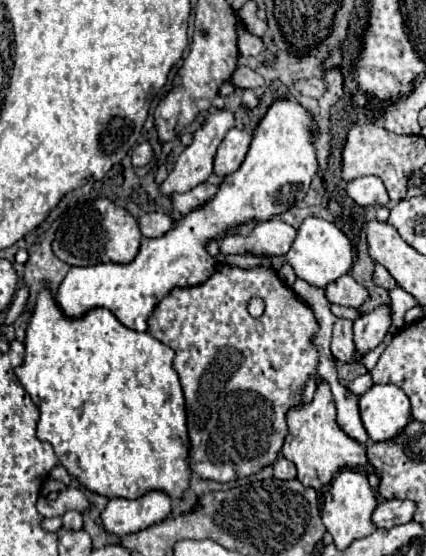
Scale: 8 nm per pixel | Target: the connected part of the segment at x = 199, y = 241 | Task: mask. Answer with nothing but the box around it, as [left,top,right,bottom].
[55,98,319,332]

